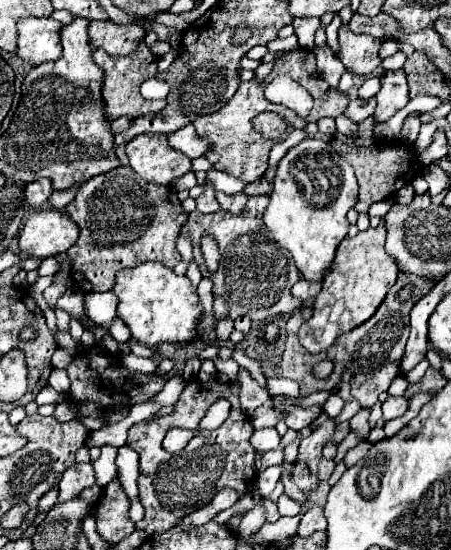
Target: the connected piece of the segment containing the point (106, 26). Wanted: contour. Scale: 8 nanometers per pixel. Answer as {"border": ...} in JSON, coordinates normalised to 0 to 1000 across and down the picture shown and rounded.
{"border":[[[202,38],[193,56],[197,56],[202,82],[233,89],[242,100],[290,100],[322,64],[322,56],[308,45],[259,45],[251,38]]]}

